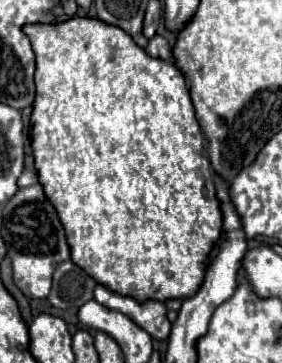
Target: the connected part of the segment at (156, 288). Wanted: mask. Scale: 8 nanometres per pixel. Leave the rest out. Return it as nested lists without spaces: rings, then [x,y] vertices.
[[[72,17],[62,23],[36,23],[36,25],[24,25],[22,31],[28,35],[34,55],[36,55],[36,99],[34,99],[34,111],[32,111],[32,155],[34,155],[34,167],[38,171],[38,181],[44,187],[46,197],[58,211],[60,223],[66,231],[66,241],[70,243],[72,261],[82,267],[90,277],[94,277],[98,283],[108,287],[114,293],[130,295],[138,301],[156,299],[186,299],[198,291],[202,285],[206,267],[208,267],[208,255],[214,245],[214,241],[222,233],[222,207],[220,199],[216,195],[214,185],[214,173],[210,169],[208,153],[204,149],[204,135],[200,131],[198,119],[194,115],[194,105],[190,101],[190,91],[186,87],[184,75],[176,69],[174,63],[152,59],[142,47],[138,47],[126,31],[120,27],[110,27],[108,23],[102,23],[96,17]]]

